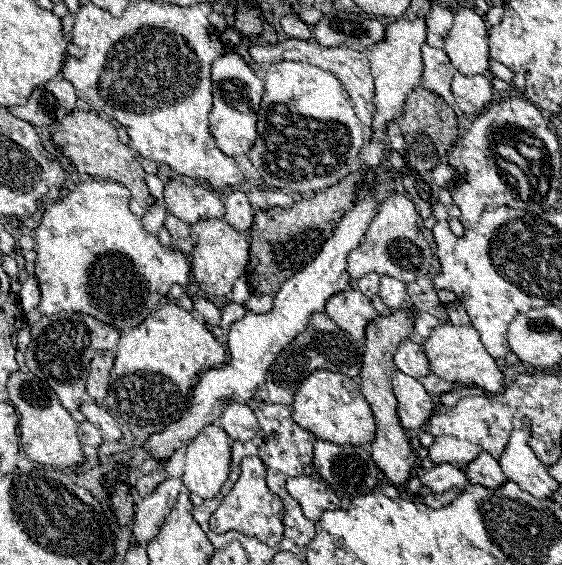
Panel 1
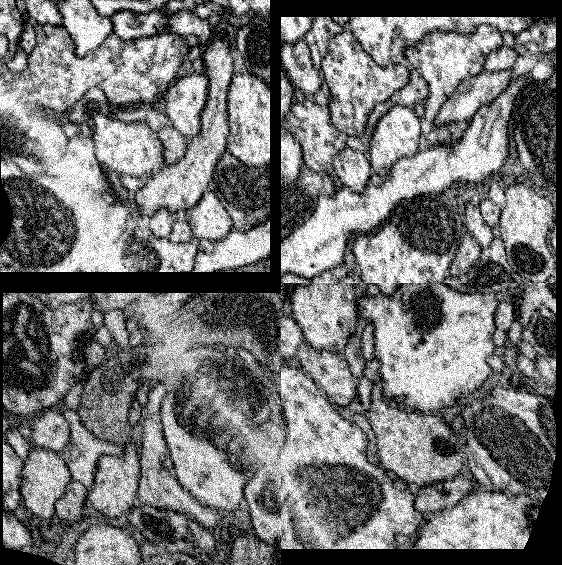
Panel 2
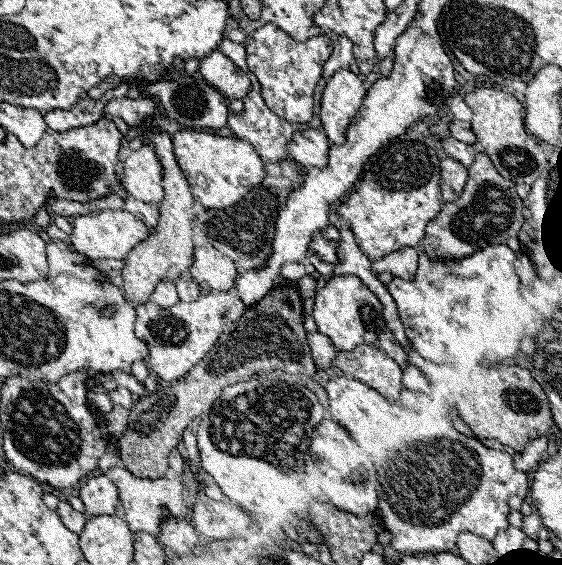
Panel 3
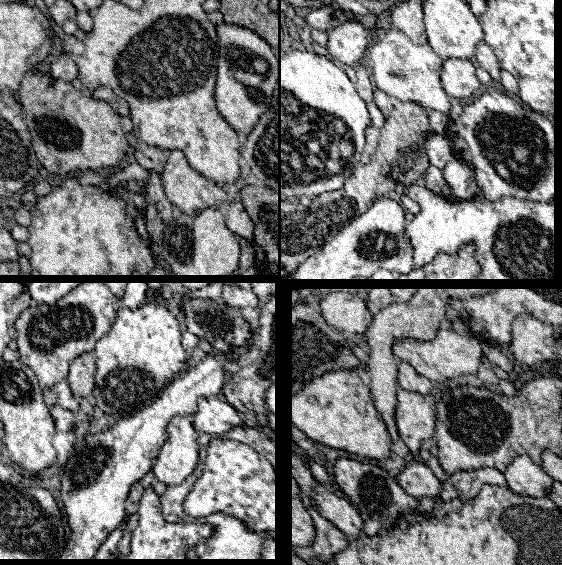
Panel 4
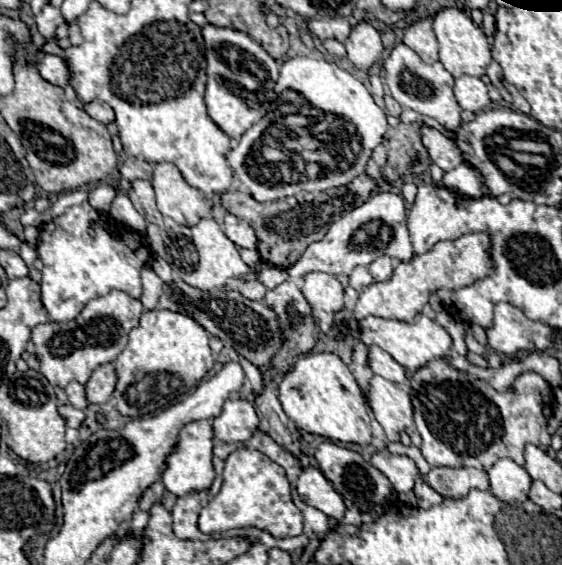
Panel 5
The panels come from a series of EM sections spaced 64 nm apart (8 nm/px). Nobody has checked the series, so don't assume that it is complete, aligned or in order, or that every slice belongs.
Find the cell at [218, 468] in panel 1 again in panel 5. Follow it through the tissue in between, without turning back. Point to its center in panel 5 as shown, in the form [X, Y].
[188, 472]

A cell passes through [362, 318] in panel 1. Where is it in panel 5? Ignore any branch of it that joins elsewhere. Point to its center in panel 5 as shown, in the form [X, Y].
[322, 290]

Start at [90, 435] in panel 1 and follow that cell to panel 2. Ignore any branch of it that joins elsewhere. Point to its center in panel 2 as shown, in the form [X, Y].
[490, 212]

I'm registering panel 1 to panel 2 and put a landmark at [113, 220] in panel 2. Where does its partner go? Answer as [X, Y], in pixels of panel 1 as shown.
[439, 278]

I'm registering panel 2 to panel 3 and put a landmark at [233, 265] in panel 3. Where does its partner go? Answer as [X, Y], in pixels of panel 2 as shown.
[232, 227]

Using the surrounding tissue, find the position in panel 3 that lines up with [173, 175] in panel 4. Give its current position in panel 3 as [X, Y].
[390, 381]

